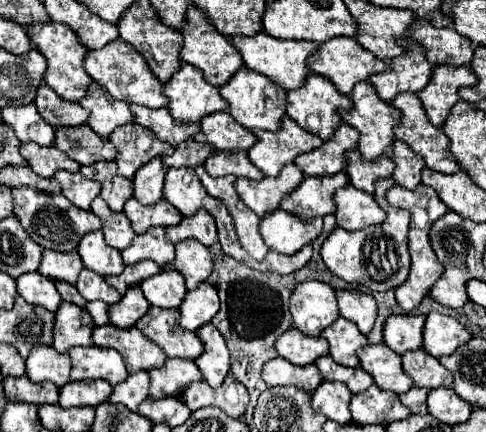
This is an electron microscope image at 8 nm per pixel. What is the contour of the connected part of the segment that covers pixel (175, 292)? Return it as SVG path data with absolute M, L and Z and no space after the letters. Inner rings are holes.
M160 271L160 275L146 279L140 287L146 301L162 309L178 309L186 295L184 277L178 271Z

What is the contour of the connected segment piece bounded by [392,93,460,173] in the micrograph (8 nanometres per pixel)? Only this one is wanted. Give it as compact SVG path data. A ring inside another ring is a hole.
M400 93L400 95L396 95L396 99L392 99L392 105L402 111L402 119L394 127L396 139L400 139L408 147L412 147L412 151L416 151L416 155L420 155L424 159L428 169L440 171L440 173L456 173L456 171L460 171L460 167L456 167L456 161L452 159L452 155L448 155L448 137L428 121L428 117L424 113L424 107L422 107L416 93Z

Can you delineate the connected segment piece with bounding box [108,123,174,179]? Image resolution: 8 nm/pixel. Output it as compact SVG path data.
M126 123L122 127L116 127L108 137L116 147L116 167L118 175L132 179L134 173L148 163L154 157L172 155L172 145L160 143L152 131L144 131L138 123Z

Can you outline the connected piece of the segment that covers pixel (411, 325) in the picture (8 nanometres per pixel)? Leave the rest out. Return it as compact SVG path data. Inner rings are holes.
M390 315L382 331L384 343L398 355L420 349L424 321L426 321L424 315Z

